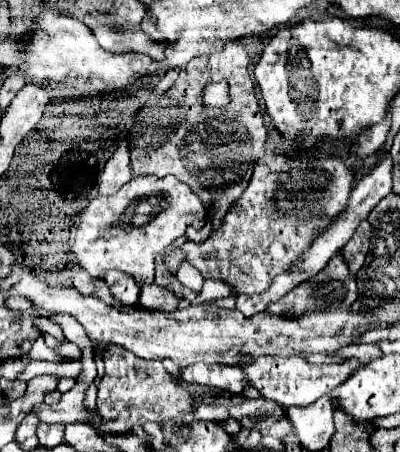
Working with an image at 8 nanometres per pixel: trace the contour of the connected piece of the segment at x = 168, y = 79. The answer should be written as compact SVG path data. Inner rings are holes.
M178 68L168 71L158 82L157 86L154 88L153 92L156 95L164 94L168 91L169 87L173 85L179 75Z

